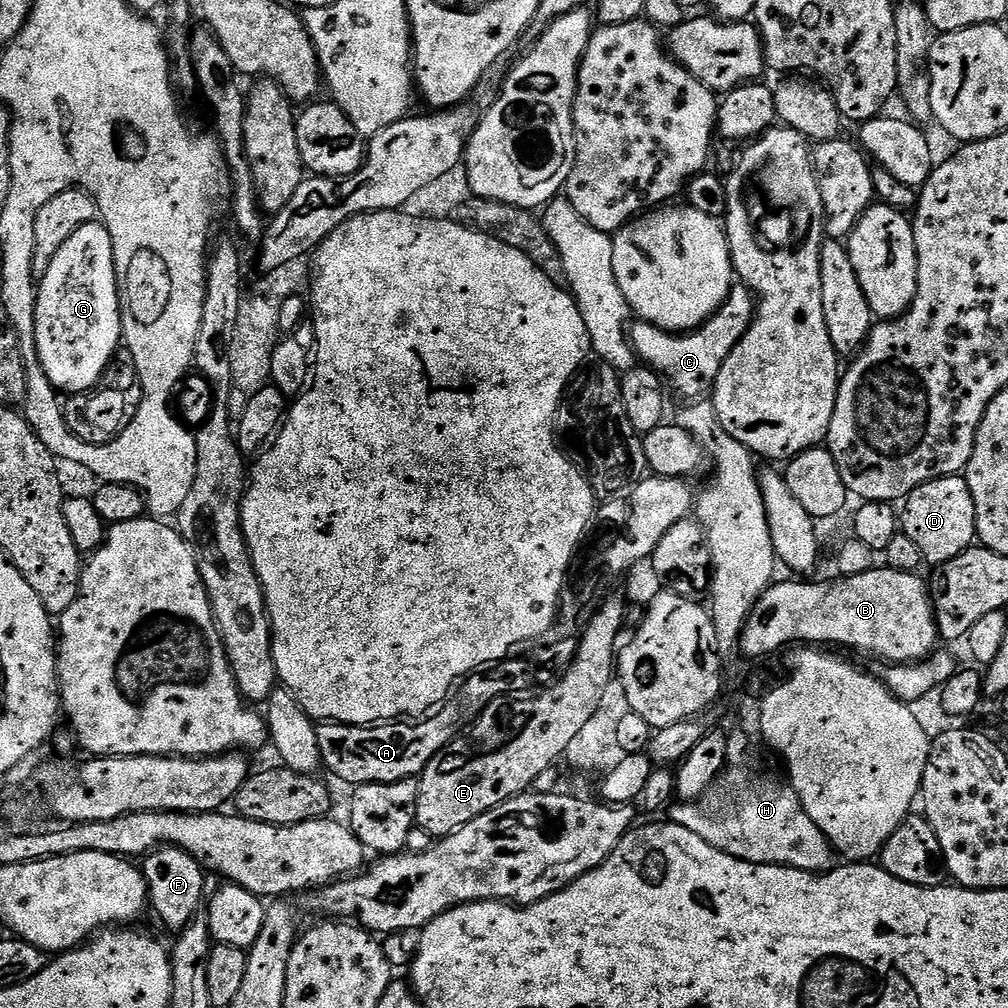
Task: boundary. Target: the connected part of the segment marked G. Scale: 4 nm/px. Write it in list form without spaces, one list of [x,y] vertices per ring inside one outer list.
[[[95,220],[78,228],[41,273],[38,294],[35,293],[33,301],[35,334],[32,344],[45,379],[59,393],[68,392],[70,396],[89,393],[98,384],[96,382],[103,379],[120,348],[124,316],[116,260],[107,225]]]

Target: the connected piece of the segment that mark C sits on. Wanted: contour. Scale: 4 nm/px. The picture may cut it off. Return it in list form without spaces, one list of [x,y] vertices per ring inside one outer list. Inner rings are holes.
[[[736,282],[720,309],[699,328],[677,334],[666,332],[653,324],[636,322],[630,328],[630,343],[637,357],[653,372],[663,377],[671,391],[673,388],[678,395],[685,396],[685,401],[692,402],[703,397],[700,396],[703,392],[704,395],[711,393],[716,387],[716,375],[722,362],[726,362],[730,350],[734,350],[734,346],[738,346],[738,342],[747,334],[753,319],[753,293]]]

